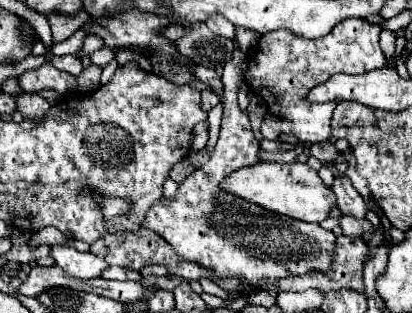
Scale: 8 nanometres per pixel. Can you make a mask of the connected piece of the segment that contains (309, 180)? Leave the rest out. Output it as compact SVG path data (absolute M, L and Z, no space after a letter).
M259 162L235 170L229 178L223 180L223 190L241 196L249 202L255 202L267 210L273 210L283 216L291 216L303 222L323 222L333 208L337 208L335 192L323 184L317 170L309 164L279 164L279 162Z

